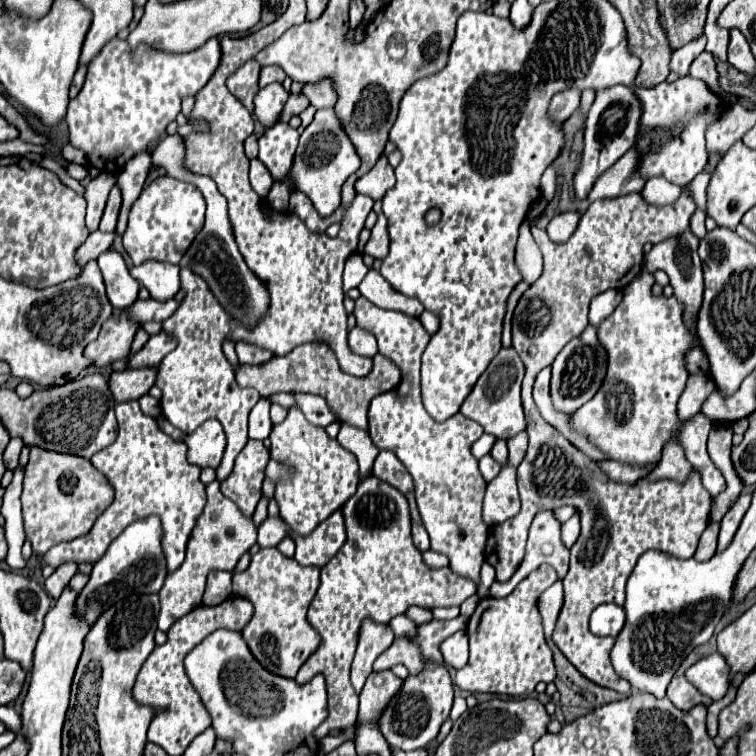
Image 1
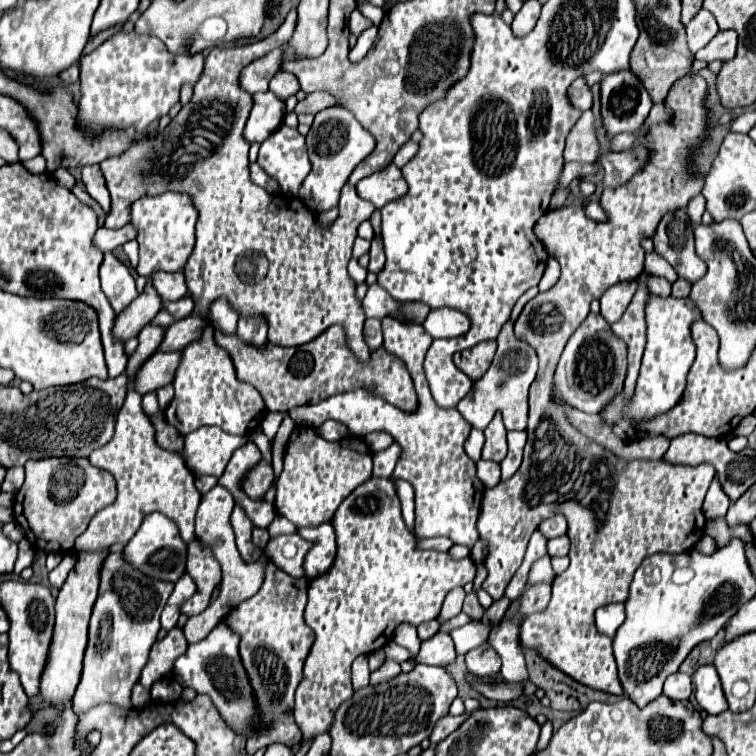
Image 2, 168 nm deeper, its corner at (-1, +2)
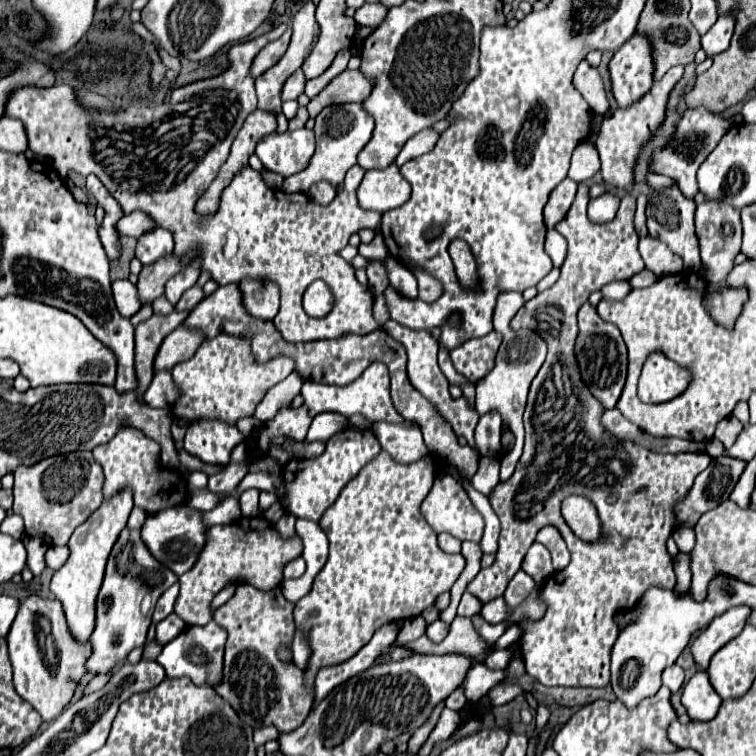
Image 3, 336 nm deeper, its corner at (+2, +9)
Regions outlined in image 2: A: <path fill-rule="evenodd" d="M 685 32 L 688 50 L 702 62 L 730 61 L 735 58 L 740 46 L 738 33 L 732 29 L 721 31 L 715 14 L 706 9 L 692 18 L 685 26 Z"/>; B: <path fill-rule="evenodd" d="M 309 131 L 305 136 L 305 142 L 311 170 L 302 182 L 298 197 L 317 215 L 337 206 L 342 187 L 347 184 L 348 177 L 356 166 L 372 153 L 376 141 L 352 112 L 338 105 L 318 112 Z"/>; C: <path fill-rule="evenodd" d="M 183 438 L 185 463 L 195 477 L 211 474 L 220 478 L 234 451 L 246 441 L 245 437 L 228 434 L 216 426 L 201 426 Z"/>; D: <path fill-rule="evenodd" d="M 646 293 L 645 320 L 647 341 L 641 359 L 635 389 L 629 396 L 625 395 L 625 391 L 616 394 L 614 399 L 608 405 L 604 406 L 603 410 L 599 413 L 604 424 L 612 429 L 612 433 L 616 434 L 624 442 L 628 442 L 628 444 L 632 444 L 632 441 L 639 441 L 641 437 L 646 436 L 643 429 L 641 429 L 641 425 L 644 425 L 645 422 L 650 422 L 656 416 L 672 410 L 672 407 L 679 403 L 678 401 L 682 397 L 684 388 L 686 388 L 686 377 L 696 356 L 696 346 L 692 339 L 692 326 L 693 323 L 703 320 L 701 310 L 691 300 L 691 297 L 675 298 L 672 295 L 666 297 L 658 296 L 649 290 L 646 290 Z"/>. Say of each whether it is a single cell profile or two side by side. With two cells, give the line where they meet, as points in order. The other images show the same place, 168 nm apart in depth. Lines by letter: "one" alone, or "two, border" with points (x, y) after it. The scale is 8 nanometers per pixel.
A: two, border (720, 30), (707, 43), (694, 55)
B: one
C: one
D: one

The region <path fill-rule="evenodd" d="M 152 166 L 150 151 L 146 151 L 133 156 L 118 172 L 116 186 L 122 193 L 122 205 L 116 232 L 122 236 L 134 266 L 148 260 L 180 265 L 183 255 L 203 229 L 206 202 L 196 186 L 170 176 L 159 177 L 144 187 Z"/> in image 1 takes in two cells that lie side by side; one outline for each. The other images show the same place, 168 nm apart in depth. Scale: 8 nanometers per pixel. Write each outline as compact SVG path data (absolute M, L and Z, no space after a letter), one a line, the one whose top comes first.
M146 151L133 156L125 163L121 172L118 172L116 186L119 186L122 193L122 205L116 224L119 236L123 237L127 229L130 210L135 200L139 198L152 166L150 151Z
M170 176L159 177L143 187L139 198L133 203L122 237L125 251L134 266L140 266L148 260L180 265L183 255L203 229L204 216L206 202L196 186Z

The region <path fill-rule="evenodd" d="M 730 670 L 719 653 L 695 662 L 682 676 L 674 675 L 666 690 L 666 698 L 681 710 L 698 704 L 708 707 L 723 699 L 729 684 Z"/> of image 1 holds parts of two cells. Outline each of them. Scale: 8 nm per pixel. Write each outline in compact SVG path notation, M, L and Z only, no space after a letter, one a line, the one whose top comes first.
M719 653L707 655L695 662L684 676L701 694L712 702L723 699L729 684L730 670L727 662Z
M674 675L668 684L666 698L676 707L685 711L694 708L698 704L706 707L712 704L712 700L708 699L708 696L701 694L693 684L690 684L684 675Z

